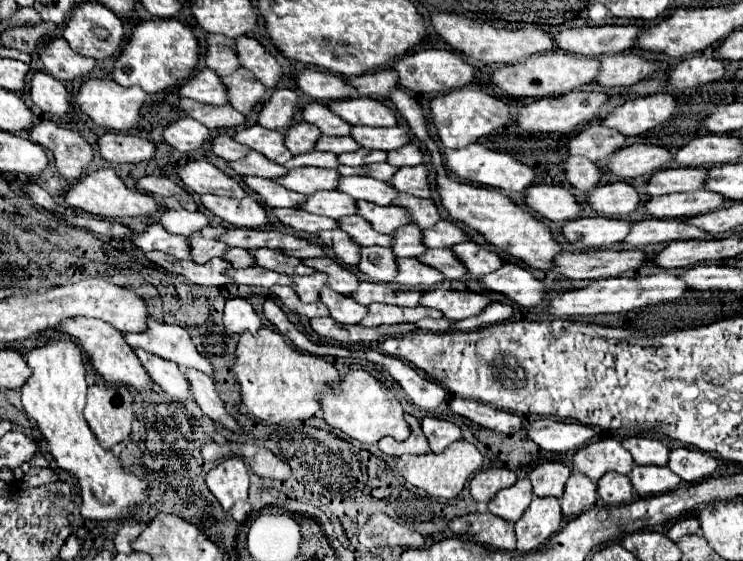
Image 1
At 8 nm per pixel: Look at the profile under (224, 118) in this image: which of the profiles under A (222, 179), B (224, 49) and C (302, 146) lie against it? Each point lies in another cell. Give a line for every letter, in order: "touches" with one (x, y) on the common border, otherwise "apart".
A: apart
B: apart
C: apart

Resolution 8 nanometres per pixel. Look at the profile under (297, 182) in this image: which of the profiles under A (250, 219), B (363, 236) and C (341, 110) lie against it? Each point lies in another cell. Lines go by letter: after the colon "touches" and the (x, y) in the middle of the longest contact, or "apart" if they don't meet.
A: apart
B: apart
C: apart

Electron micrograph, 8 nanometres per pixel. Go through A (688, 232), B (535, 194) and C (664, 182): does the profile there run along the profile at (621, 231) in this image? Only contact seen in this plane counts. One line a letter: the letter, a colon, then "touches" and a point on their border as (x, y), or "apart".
A: touches (627, 234)
B: touches (570, 220)
C: apart

